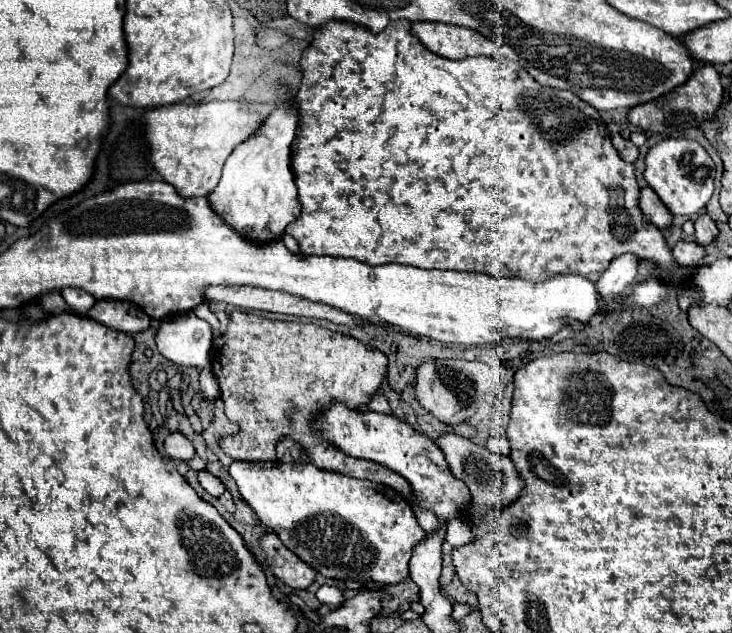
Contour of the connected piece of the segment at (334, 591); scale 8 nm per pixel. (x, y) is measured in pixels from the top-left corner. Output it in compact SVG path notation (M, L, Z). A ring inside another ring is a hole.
M321 586L317 590L317 600L321 604L331 604L331 606L339 606L343 604L343 592L337 588L337 586Z

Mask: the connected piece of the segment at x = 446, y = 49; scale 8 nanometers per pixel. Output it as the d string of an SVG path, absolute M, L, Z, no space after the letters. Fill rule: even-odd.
M413 22L411 28L431 52L451 60L461 60L465 56L493 56L497 50L495 42L471 28L441 22Z

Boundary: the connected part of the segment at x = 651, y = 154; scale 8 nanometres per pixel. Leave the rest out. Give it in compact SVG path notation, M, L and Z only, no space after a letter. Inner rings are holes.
M667 138L655 144L645 156L645 180L667 204L671 214L693 216L709 202L713 194L715 164L707 150L689 138Z

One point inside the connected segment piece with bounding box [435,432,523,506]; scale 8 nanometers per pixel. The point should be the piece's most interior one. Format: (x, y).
(492, 479)

